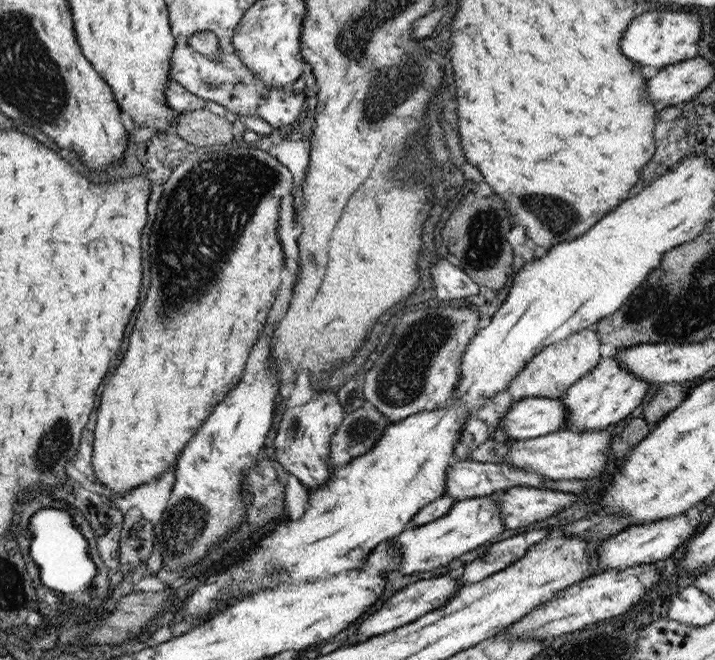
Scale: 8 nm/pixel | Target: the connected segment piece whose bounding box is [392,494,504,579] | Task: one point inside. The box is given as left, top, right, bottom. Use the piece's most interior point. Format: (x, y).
(470, 523)

